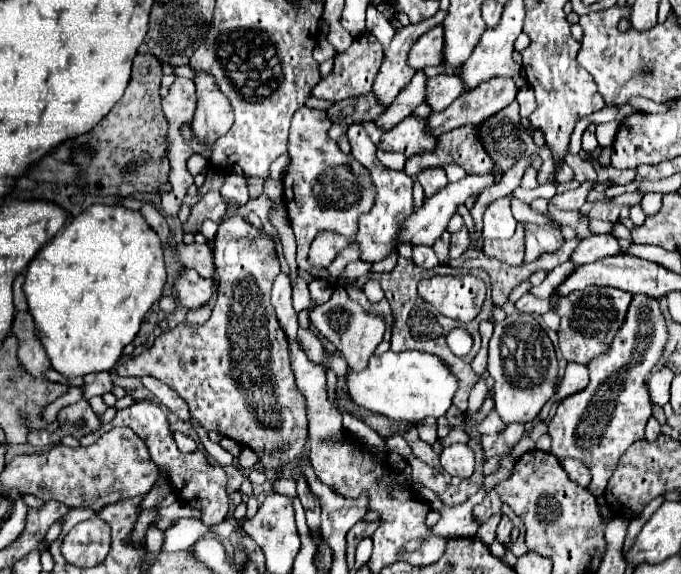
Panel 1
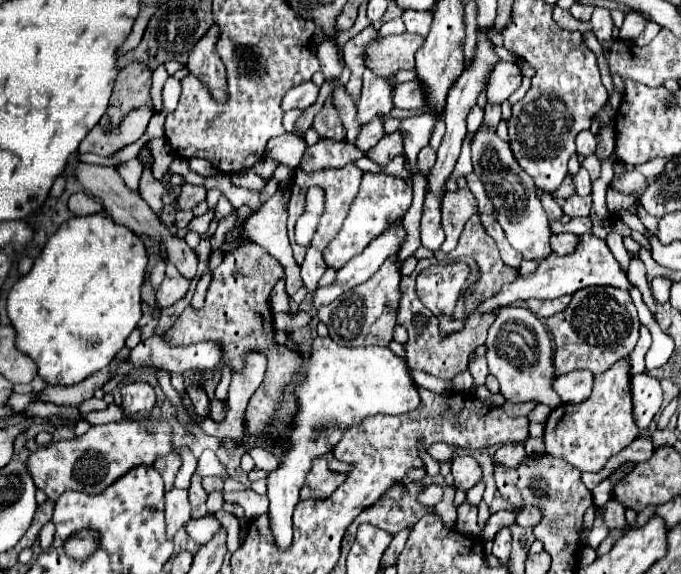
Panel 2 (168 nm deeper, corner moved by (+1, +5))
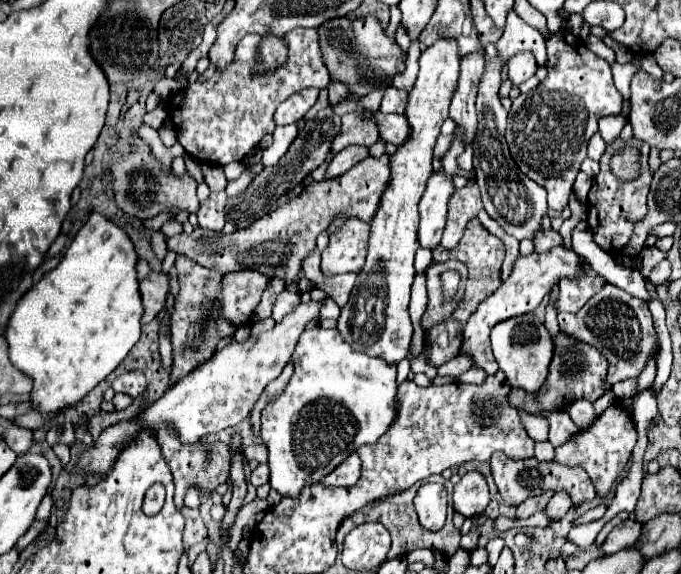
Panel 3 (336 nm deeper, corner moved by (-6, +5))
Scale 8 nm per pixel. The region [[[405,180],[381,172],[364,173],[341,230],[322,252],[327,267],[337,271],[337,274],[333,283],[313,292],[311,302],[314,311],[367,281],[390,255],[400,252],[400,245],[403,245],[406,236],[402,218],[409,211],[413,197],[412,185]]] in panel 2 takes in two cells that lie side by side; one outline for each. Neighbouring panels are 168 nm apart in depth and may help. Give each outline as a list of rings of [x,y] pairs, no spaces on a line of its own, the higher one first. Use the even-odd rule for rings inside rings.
[[[381,172],[364,173],[341,230],[322,252],[328,268],[339,271],[350,259],[362,253],[373,239],[380,237],[390,224],[402,220],[405,213],[409,211],[413,197],[412,185],[405,180]]]
[[[402,220],[390,224],[380,237],[373,239],[359,255],[350,259],[342,269],[337,271],[335,281],[313,292],[311,297],[314,311],[329,305],[336,297],[349,292],[353,287],[367,281],[390,255],[400,252],[405,241],[405,227]]]

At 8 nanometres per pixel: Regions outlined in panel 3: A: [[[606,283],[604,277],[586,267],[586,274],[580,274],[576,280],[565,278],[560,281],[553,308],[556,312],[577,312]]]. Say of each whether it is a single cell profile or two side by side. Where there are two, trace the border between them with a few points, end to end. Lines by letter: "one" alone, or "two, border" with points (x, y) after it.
A: one

